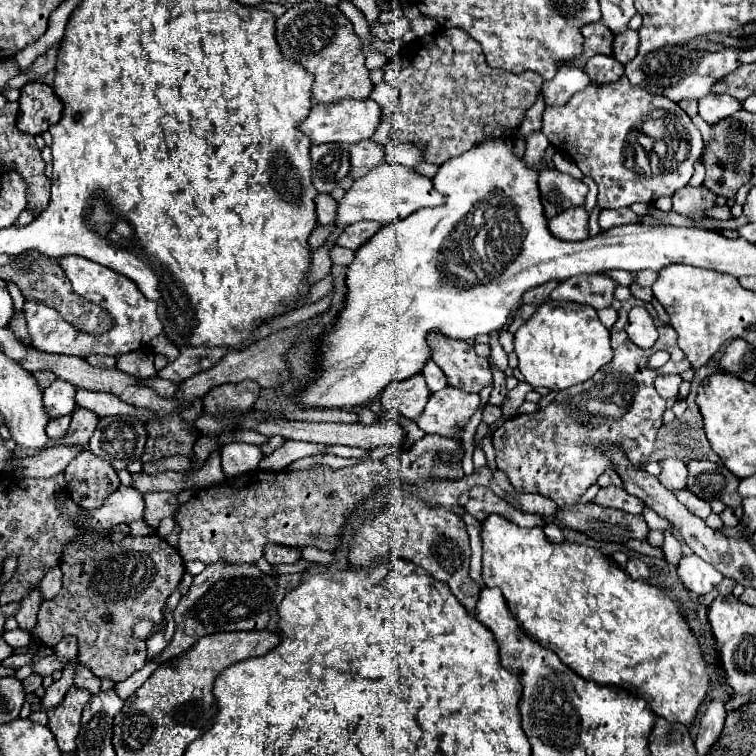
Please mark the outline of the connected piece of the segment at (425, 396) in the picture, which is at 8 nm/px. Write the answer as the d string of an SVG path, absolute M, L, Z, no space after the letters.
M416 373L414 377L404 381L390 383L382 391L382 407L394 409L412 421L416 421L422 415L428 399L430 399L430 389L426 387L422 373Z

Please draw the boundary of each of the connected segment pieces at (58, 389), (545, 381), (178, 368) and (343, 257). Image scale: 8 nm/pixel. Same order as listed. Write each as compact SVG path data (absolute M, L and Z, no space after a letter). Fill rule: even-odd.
M56 379L48 389L44 389L44 409L50 419L58 419L62 415L70 415L76 407L74 403L76 385Z
M572 301L542 303L536 313L516 331L514 351L518 355L518 369L524 379L532 387L546 387L552 391L562 391L584 383L612 359L610 333L600 323L596 309Z
M184 347L184 349L180 349L180 355L172 363L168 363L162 371L158 371L158 375L172 383L182 383L184 379L188 379L192 375L214 367L226 353L228 353L228 349L222 349L222 347L214 347L214 349Z
M336 245L336 247L330 251L330 257L332 257L334 265L350 265L350 263L354 261L354 251L342 249L340 245Z

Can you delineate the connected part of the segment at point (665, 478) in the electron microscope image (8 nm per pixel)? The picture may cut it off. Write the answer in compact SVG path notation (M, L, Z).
M664 459L662 463L662 473L660 473L660 483L668 489L686 489L688 483L688 467L684 461L678 459Z

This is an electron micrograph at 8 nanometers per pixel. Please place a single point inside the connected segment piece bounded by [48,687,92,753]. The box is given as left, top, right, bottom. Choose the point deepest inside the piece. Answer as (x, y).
(64, 722)

